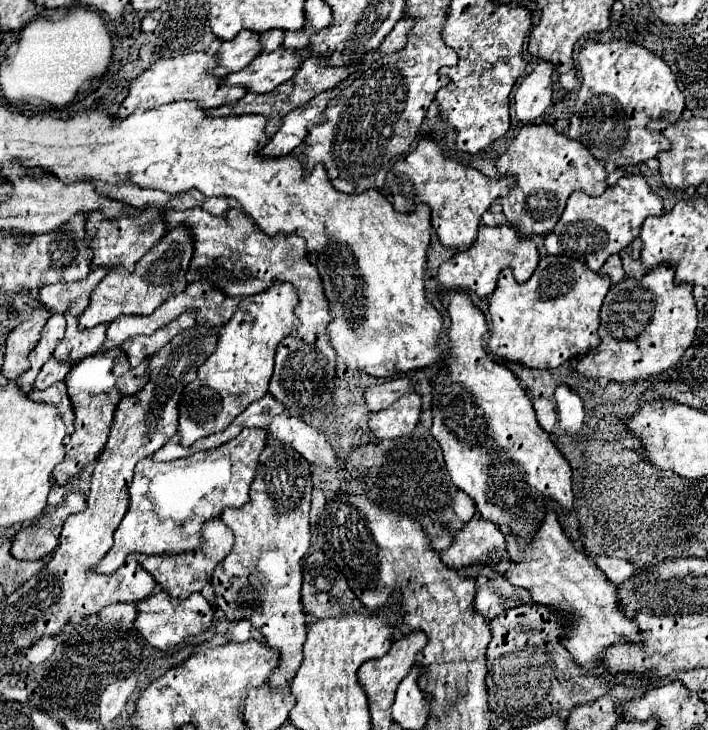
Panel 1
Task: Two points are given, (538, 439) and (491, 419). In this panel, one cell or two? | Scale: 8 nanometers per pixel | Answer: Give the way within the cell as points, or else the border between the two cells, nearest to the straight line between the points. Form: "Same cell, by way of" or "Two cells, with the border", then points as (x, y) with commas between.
Same cell, by way of (515, 428)

